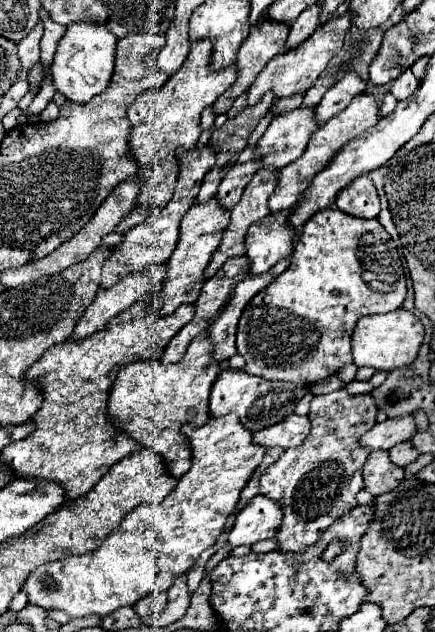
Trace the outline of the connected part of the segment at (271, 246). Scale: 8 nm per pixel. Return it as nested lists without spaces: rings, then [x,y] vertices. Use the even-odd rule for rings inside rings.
[[[293,209],[277,211],[265,219],[253,223],[247,235],[247,257],[251,259],[249,273],[265,273],[277,261],[293,253],[295,231],[289,227],[289,217]]]

